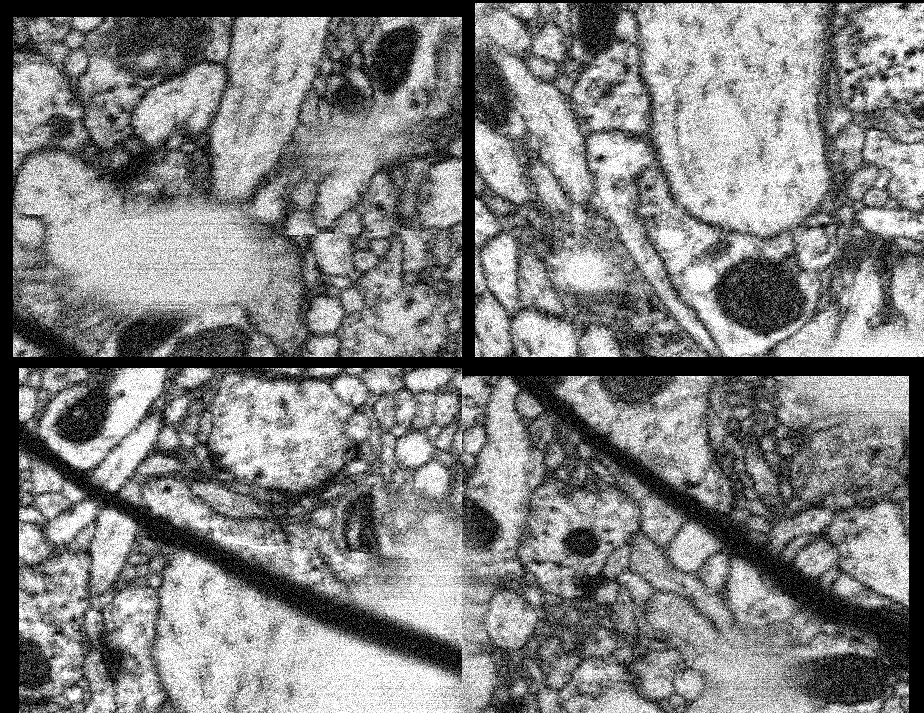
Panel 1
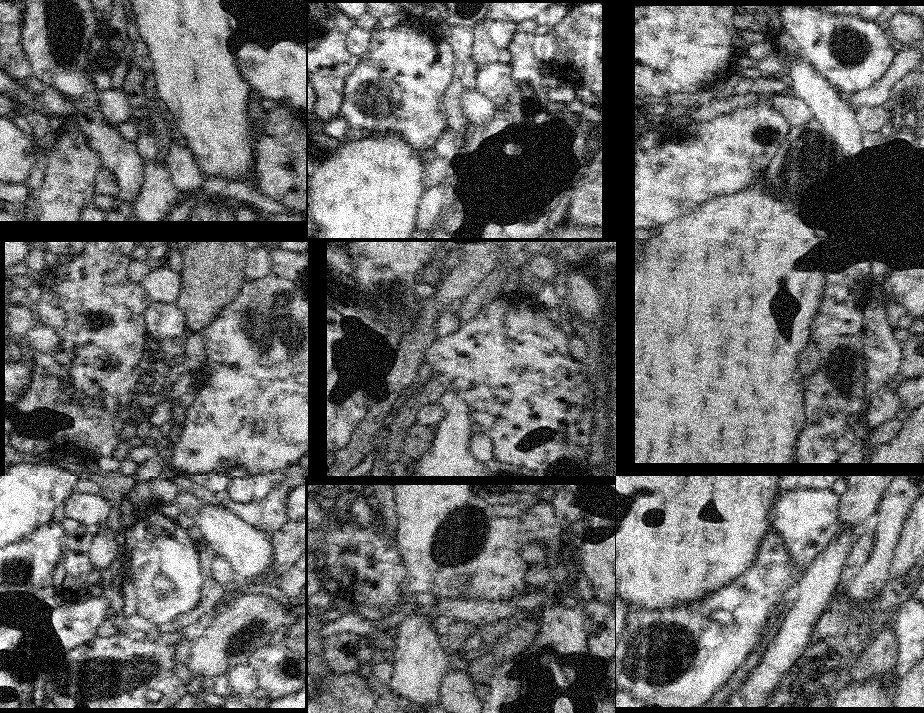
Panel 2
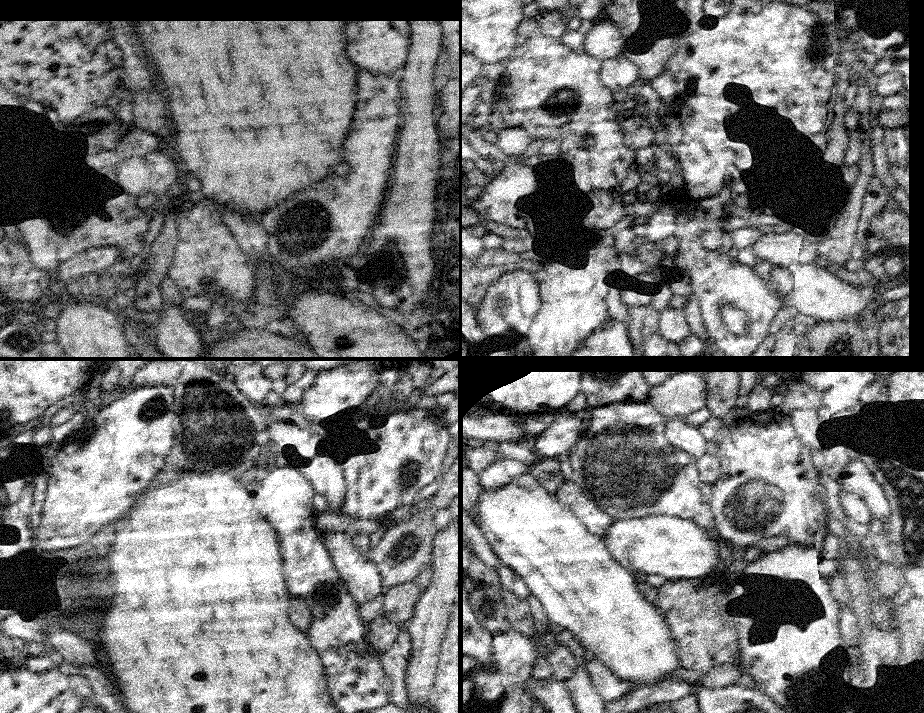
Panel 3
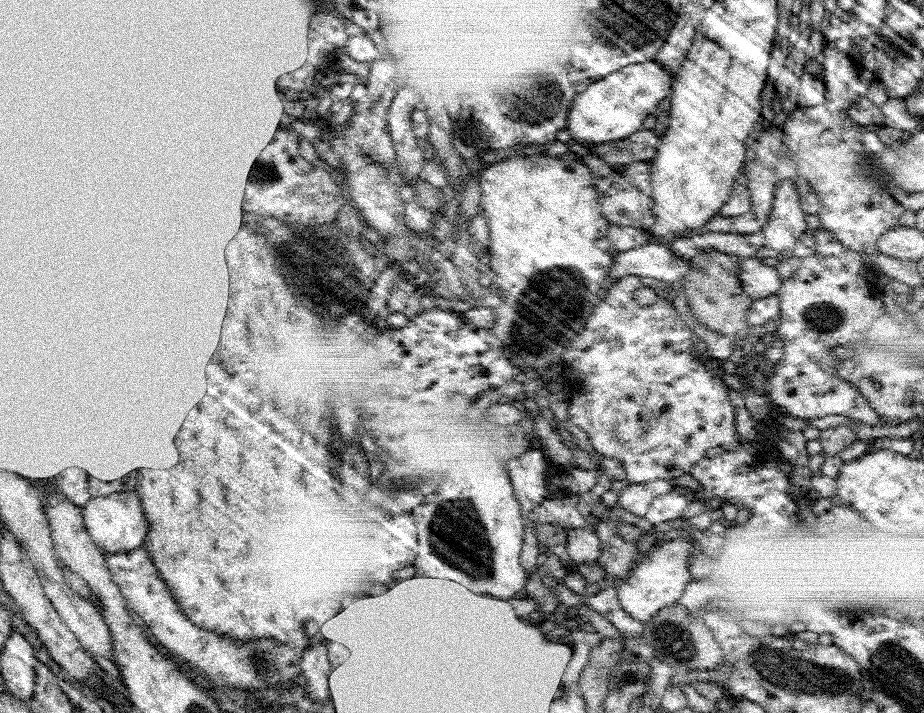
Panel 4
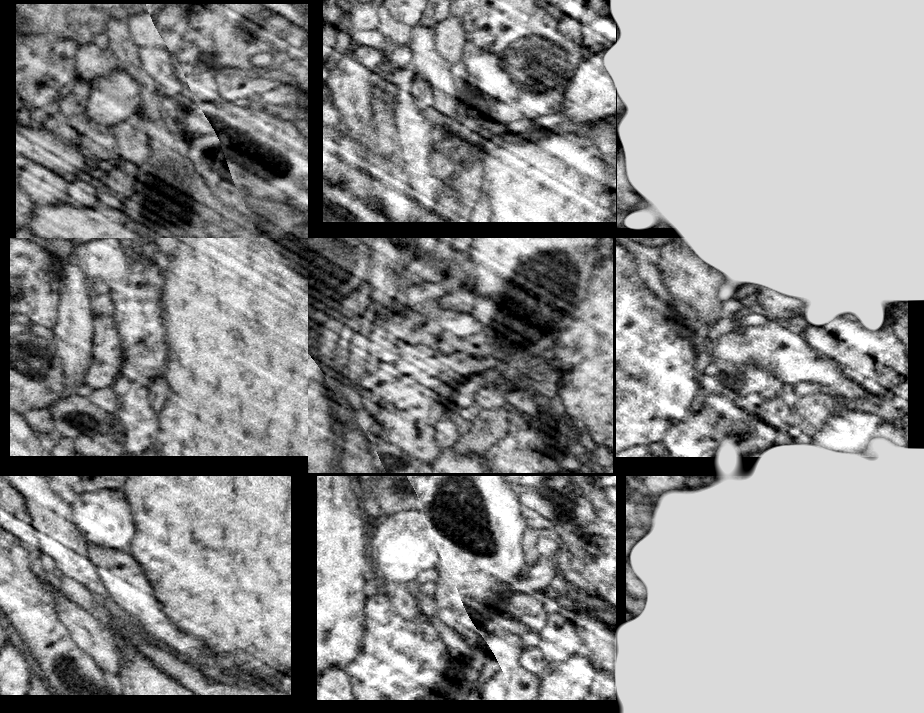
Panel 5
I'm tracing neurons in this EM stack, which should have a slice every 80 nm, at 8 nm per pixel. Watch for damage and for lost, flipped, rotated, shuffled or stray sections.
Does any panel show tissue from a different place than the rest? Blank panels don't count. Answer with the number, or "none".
none

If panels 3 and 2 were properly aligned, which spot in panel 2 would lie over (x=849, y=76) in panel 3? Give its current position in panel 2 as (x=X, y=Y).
(x=401, y=392)

